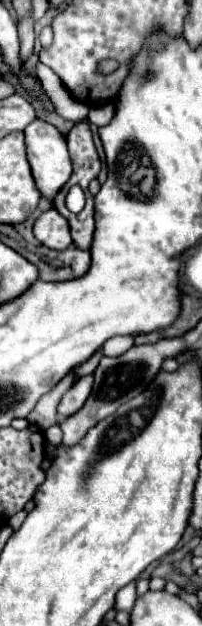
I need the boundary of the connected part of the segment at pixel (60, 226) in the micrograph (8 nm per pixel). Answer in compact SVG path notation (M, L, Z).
M48 209L46 213L42 213L36 219L34 237L42 245L46 245L48 249L54 249L54 251L64 251L66 247L72 245L68 221L56 209Z

